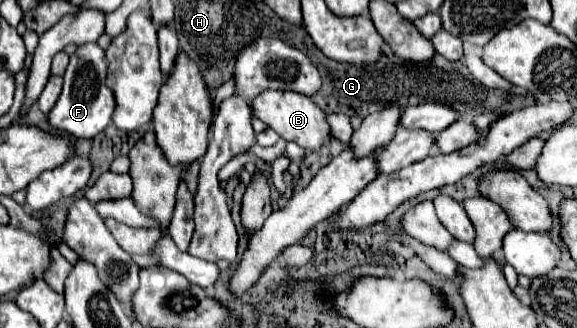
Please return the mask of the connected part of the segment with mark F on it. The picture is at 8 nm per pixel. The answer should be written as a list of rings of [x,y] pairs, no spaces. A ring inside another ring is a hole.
[[[86,42],[76,48],[76,52],[70,56],[70,64],[64,74],[64,88],[62,94],[48,114],[48,122],[74,138],[94,138],[100,134],[112,120],[112,114],[116,110],[116,98],[112,90],[106,86],[106,70],[108,64],[104,62],[104,50],[96,42]]]

